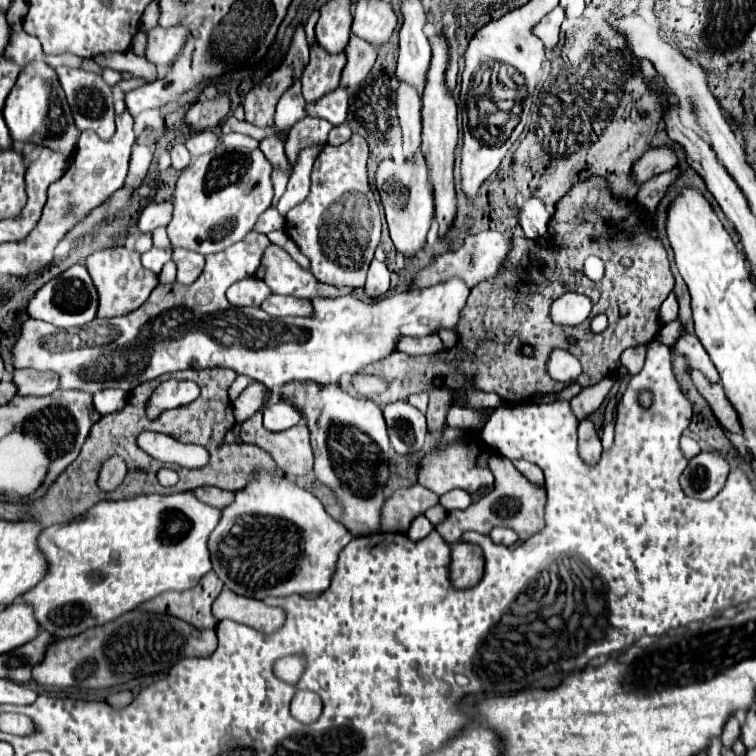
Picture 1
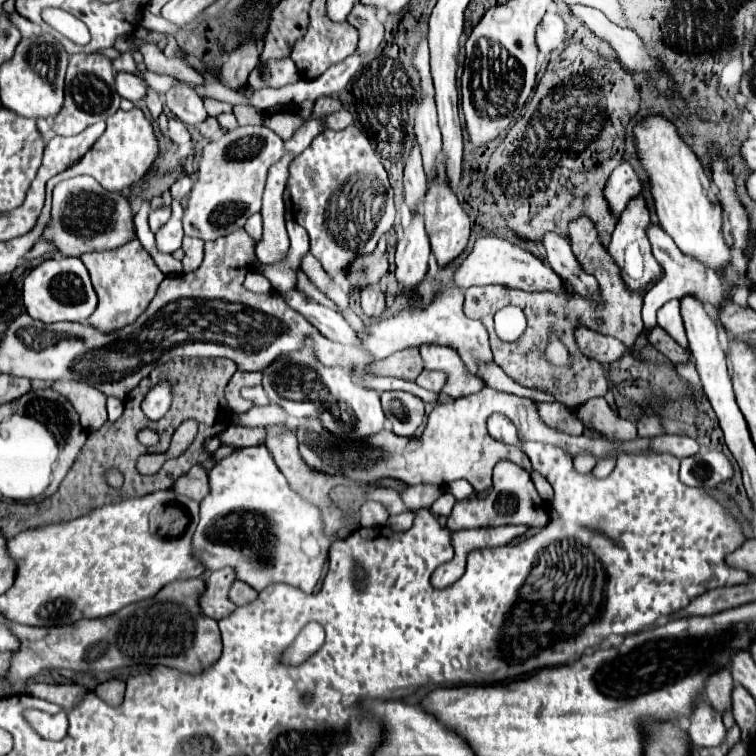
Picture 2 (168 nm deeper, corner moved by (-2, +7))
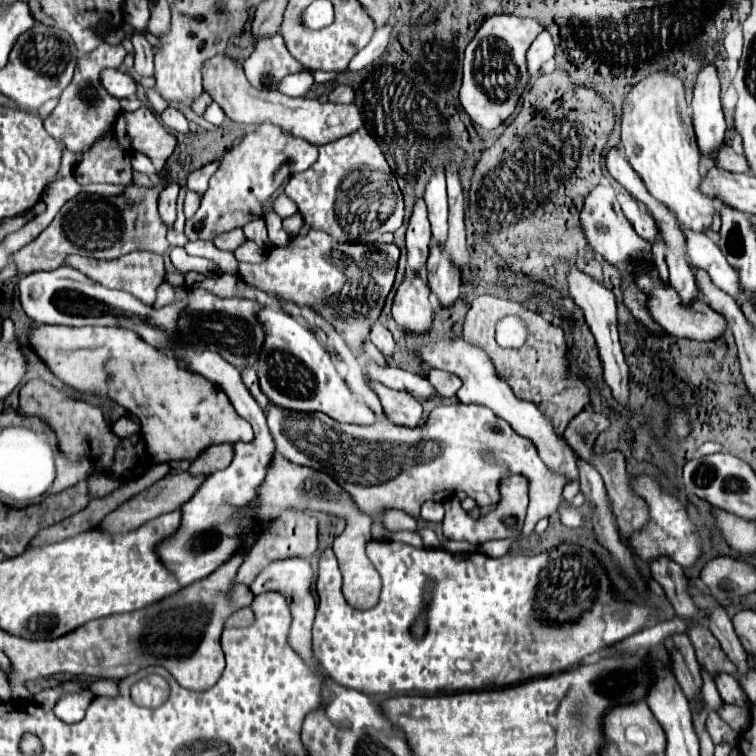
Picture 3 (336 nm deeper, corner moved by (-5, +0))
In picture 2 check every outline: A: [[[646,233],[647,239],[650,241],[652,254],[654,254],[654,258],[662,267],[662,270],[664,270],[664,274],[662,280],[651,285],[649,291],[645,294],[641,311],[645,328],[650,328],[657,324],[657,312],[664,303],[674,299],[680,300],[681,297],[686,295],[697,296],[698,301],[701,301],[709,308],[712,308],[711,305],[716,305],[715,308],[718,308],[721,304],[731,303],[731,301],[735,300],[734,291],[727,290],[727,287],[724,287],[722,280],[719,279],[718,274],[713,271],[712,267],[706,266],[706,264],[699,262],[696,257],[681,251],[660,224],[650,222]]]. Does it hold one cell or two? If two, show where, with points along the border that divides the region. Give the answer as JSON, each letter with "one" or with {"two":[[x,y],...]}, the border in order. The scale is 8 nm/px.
{"A":"one"}

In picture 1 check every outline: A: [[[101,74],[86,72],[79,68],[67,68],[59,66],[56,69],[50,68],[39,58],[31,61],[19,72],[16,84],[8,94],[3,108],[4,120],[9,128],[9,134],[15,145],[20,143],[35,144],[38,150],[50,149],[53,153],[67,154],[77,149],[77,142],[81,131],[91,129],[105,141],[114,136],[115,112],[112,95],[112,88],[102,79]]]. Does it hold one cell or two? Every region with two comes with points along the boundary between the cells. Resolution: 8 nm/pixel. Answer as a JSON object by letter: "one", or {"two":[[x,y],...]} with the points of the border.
{"A":{"two":[[55,69],[56,77],[66,100],[71,105],[72,116],[80,131]]}}

